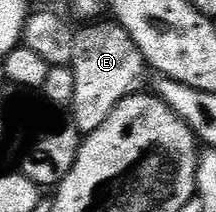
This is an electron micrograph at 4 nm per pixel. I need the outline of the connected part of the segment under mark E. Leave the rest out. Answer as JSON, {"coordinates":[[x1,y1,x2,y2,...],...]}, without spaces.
{"coordinates":[[116,20,108,21,80,27,75,36,75,56,71,63,75,72,75,100,71,107,71,122,80,128,82,135,95,132,95,128,111,116,119,100,146,89,147,63,143,52,139,52,135,40,131,40,129,33]]}

